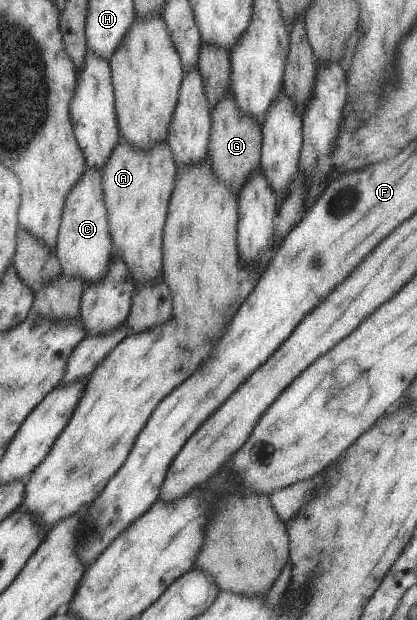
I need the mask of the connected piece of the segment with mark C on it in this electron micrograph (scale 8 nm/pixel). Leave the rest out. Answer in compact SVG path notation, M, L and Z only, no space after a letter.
M87 167L64 199L60 225L56 237L55 255L62 275L80 277L83 283L98 283L108 273L113 255L108 231L108 213L103 201L101 171Z

